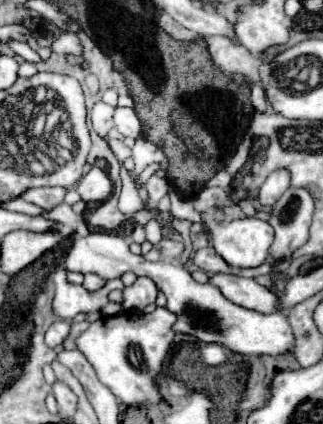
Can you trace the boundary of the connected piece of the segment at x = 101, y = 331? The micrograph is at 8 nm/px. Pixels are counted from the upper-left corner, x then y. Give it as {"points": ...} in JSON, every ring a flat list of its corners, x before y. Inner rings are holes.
{"points":[[156,307,152,313,140,311,122,311,114,317,102,317,78,337,76,345,82,355,94,367,98,379,128,407,142,407,142,405,158,405,162,399,158,379,164,365,164,359,170,353,174,343,176,315,166,307],[130,349,138,349,140,357,134,365,130,361]]}

